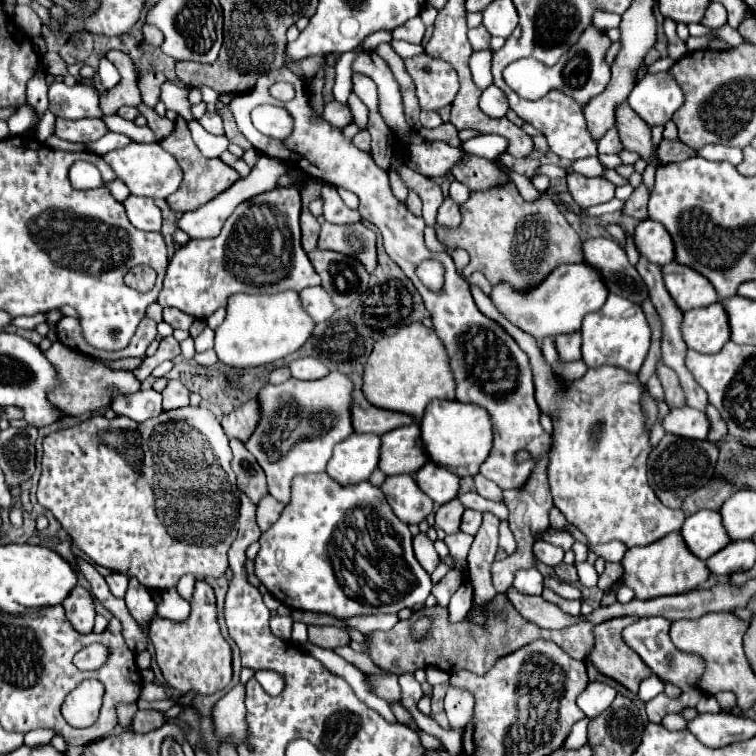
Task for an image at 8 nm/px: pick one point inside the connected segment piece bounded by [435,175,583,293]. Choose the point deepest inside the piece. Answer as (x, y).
(510, 240)

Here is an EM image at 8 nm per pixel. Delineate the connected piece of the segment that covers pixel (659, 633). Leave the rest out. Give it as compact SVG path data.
M639 617L633 625L623 629L623 641L627 647L631 647L649 667L651 671L661 677L663 681L671 681L673 685L677 685L681 691L689 691L695 689L697 679L703 671L701 667L701 659L697 659L695 655L685 655L679 653L671 639L669 639L669 625L671 621L663 619L663 617Z

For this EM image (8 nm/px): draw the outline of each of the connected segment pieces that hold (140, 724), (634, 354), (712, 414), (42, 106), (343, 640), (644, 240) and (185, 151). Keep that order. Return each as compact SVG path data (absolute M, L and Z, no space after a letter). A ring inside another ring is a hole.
M137 711L133 719L133 731L149 733L153 729L159 729L163 723L165 723L165 717L159 711Z
M613 293L607 297L605 305L599 311L585 315L581 333L583 361L587 363L587 367L613 365L637 373L649 351L649 325L643 315L643 309L637 303Z
M707 405L705 413L707 413L709 421L711 421L711 433L709 433L709 441L717 443L717 441L721 441L721 437L723 437L723 435L727 435L727 427L725 427L725 421L721 419L719 411L717 411L713 405Z
M39 71L27 87L27 101L31 107L35 107L35 111L39 113L39 117L43 115L43 111L47 109L49 101L47 101L47 81L45 81L45 71Z
M311 625L307 629L307 633L309 633L309 641L317 647L323 647L323 649L337 649L337 647L349 645L347 631L343 631L339 627L315 627L315 625Z
M645 219L635 229L635 245L641 255L657 265L665 265L675 261L675 245L665 227L657 221Z
M177 119L175 123L175 131L173 135L169 135L167 139L163 139L159 143L165 151L169 151L181 165L183 169L183 183L181 187L177 189L177 193L173 193L167 203L171 205L171 209L179 211L179 213L185 213L185 211L195 211L199 209L201 205L209 203L211 199L215 199L219 193L223 193L225 189L229 189L237 179L239 179L239 173L235 169L231 169L229 165L225 165L221 159L207 159L201 155L201 151L197 149L197 145L193 143L191 139L191 133L187 129L187 123L185 119Z

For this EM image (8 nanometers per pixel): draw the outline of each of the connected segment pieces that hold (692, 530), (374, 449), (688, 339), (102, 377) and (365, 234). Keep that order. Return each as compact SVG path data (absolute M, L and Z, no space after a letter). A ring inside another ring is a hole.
M709 509L697 511L695 515L687 517L681 527L681 535L691 553L703 561L731 543L719 511Z
M353 433L349 439L337 443L333 459L327 463L327 473L341 485L367 481L377 469L381 451L381 437L373 433Z
M713 303L701 309L691 309L683 319L683 337L689 349L701 353L717 353L729 341L729 317L723 303Z
M59 341L53 343L51 349L43 351L43 355L49 359L49 363L53 363L57 377L61 381L61 385L53 387L47 393L47 397L53 405L57 405L59 409L65 409L69 415L83 415L87 411L97 411L99 407L109 407L113 399L111 389L117 389L121 395L131 395L131 393L137 393L141 387L141 383L133 379L131 371L109 371L107 367L101 367L101 363L95 363L93 359L77 351L71 351Z
M323 223L319 233L319 249L333 249L345 255L353 255L373 271L377 265L377 249L375 249L375 233L365 223L353 225L331 225Z

